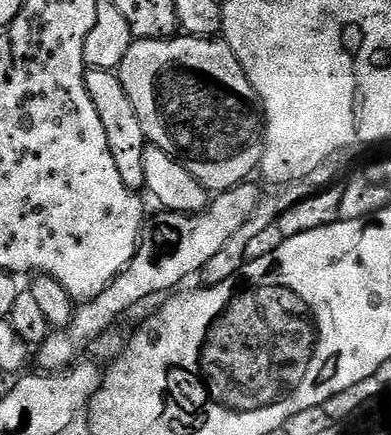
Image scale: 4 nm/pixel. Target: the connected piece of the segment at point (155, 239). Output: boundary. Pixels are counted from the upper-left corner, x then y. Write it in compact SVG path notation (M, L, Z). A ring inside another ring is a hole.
M252 184L238 185L235 189L213 196L203 213L157 212L156 221L149 220L145 224L134 259L130 259L127 267L112 280L106 291L102 291L102 295L83 302L77 308L67 329L49 332L48 338L38 347L37 353L40 354L37 357L35 354L35 364L37 361L40 364L37 366L46 373L58 373L75 365L81 360L83 353L80 352L90 348L123 313L130 312L139 301L156 297L159 293L171 294L185 284L183 281L187 277L195 278L200 269L206 267L206 263L210 263L210 259L214 259L222 247L226 247L227 241L238 232L238 227L242 227L242 223L254 215L262 191Z

